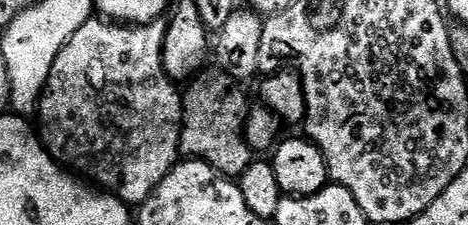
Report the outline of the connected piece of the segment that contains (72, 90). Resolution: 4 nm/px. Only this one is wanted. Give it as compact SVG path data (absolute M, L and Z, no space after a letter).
M99 16L91 17L73 32L57 60L53 60L47 86L39 100L37 133L51 157L68 171L84 179L92 178L87 180L131 208L142 204L181 158L179 137L183 131L183 94L162 64L167 25L166 21L160 20L144 26L128 26Z

